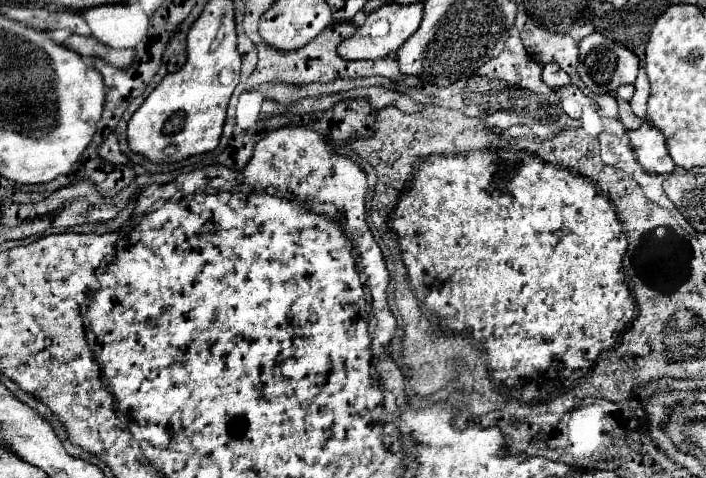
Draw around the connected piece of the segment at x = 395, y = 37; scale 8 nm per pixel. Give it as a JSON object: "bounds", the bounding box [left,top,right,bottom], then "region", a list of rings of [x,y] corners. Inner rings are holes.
{"bounds":[337,2,423,60],"region":[[[397,2],[385,4],[385,6],[377,8],[375,12],[371,12],[367,16],[365,24],[357,28],[357,34],[339,44],[337,52],[345,60],[377,60],[377,58],[395,54],[405,44],[405,40],[419,28],[421,18],[423,18],[421,2],[417,2],[417,4],[397,4]]]}

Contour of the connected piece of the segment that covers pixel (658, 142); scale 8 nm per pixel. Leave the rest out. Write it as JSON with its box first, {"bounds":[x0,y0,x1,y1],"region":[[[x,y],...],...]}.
{"bounds":[627,122,675,174],"region":[[[645,122],[641,128],[631,130],[627,134],[633,146],[635,158],[641,164],[641,168],[645,168],[645,172],[651,172],[651,174],[675,172],[675,164],[665,148],[665,138],[657,128]]]}

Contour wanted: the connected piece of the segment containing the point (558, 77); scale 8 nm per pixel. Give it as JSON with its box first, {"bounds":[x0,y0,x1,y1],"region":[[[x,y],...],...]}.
{"bounds":[541,64,571,88],"region":[[[543,64],[541,76],[543,76],[545,84],[551,86],[551,88],[557,88],[557,86],[563,86],[563,84],[571,82],[571,78],[567,76],[567,72],[561,70],[559,64]]]}

